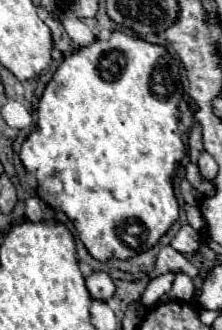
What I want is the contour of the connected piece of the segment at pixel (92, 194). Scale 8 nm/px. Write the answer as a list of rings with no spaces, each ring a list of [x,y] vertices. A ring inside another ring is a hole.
[[[116,30],[110,40],[96,40],[66,56],[38,102],[38,124],[22,144],[22,164],[38,182],[50,174],[62,180],[64,192],[56,198],[48,196],[44,202],[72,220],[80,240],[100,262],[112,258],[128,260],[150,250],[178,220],[180,208],[174,196],[172,176],[184,158],[176,118],[180,96],[178,66],[166,48]]]

